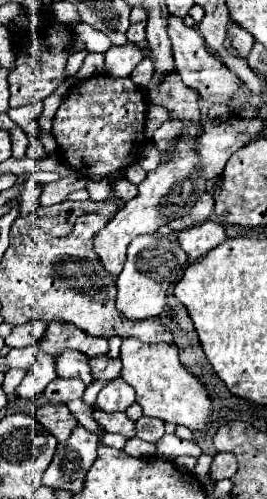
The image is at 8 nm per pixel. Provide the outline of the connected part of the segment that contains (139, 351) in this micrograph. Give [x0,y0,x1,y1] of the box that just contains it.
[121,339,211,431]

